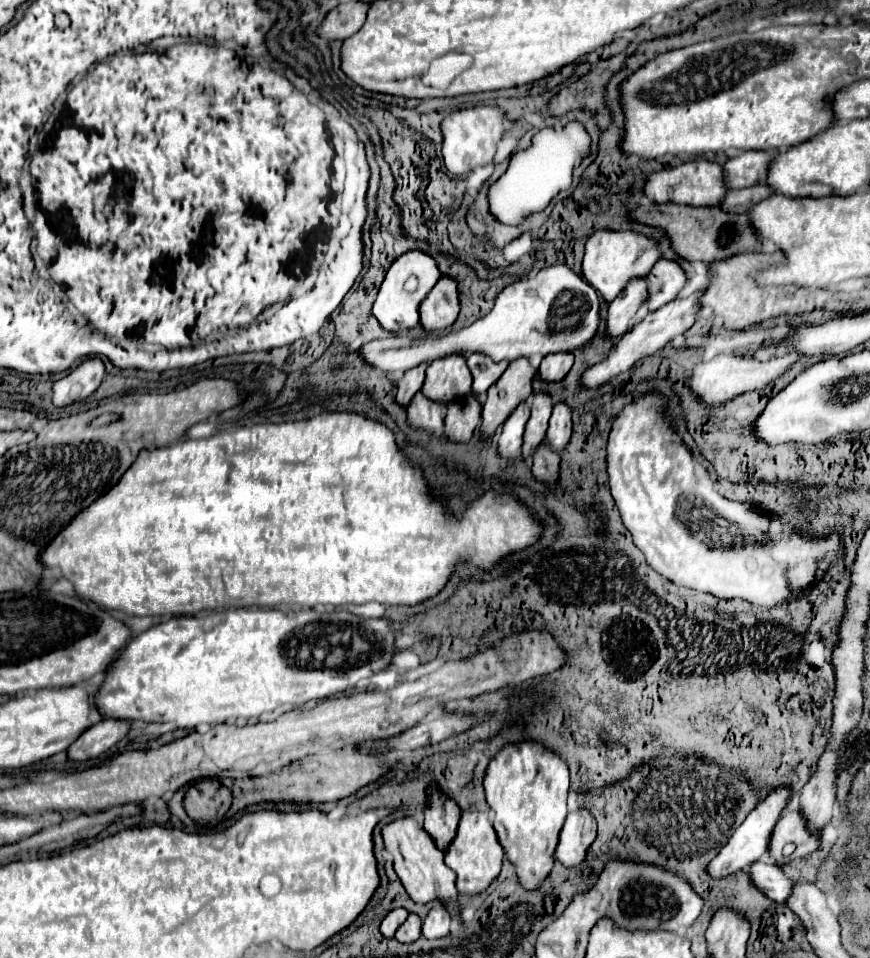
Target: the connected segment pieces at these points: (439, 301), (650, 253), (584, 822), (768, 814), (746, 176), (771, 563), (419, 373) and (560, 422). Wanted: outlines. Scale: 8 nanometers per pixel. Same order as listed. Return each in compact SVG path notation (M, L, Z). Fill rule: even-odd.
M440 279L420 303L420 325L428 333L448 329L458 317L458 293L454 279Z
M596 231L584 245L584 259L582 259L582 279L588 281L594 289L598 289L598 295L610 303L614 301L622 291L624 287L632 281L632 279L638 279L638 277L644 277L648 275L650 267L654 261L658 261L660 253L658 253L658 245L652 241L652 239L646 239L644 235L640 233L634 233L634 231Z
M576 809L568 813L560 831L560 843L554 851L566 867L572 867L584 859L590 843L596 839L596 821L588 809Z
M786 785L774 787L774 789L756 805L756 809L750 811L750 815L746 817L746 821L734 831L734 835L728 839L728 843L720 849L720 853L718 853L716 859L712 861L712 867L708 867L708 871L712 871L712 877L720 879L720 877L732 875L732 873L736 873L736 871L740 871L740 869L746 869L748 865L756 863L762 855L768 853L768 843L770 843L770 837L772 837L772 829L774 829L774 825L780 821L782 811L786 809L790 795L792 795L792 789L790 789L790 787L786 787Z
M744 151L740 155L730 157L722 169L724 169L724 183L728 189L742 189L758 185L760 179L764 179L764 167L768 167L770 153L760 151Z
M652 395L642 397L624 407L614 421L608 439L608 475L610 491L620 511L624 527L632 533L634 545L644 553L646 563L676 585L696 591L708 591L722 599L748 599L750 603L772 607L794 599L812 587L824 569L840 561L840 535L824 539L804 539L794 533L788 521L768 517L758 507L724 499L712 485L708 471L692 457L690 449L670 429L670 419L664 415L664 399Z
M420 365L402 375L402 379L398 381L398 387L396 387L396 403L400 407L408 407L412 397L422 389L424 371L426 371L426 365Z
M554 403L554 411L550 417L550 427L546 433L546 445L552 451L562 451L572 435L572 413L564 403Z

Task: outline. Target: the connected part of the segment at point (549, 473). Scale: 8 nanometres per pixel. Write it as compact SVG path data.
M540 445L536 453L532 455L532 475L536 481L554 485L558 481L560 473L560 457L558 453L552 453L546 445Z

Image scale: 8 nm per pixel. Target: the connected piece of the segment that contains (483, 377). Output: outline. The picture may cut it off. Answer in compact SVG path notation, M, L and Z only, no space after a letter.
M472 353L472 355L466 355L466 363L470 367L470 373L472 373L472 391L474 395L484 395L488 391L488 387L506 371L508 367L508 361L500 361L500 363L494 363L490 357L486 355L480 355L480 353Z

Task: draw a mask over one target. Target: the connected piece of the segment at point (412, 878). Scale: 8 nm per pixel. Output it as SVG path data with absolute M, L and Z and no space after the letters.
M400 817L388 825L382 827L382 839L386 851L394 857L394 871L400 877L402 885L406 887L408 895L416 903L428 903L438 899L450 909L450 903L458 897L456 883L454 883L454 871L446 867L444 863L444 851L436 847L432 837L418 825L414 817Z

